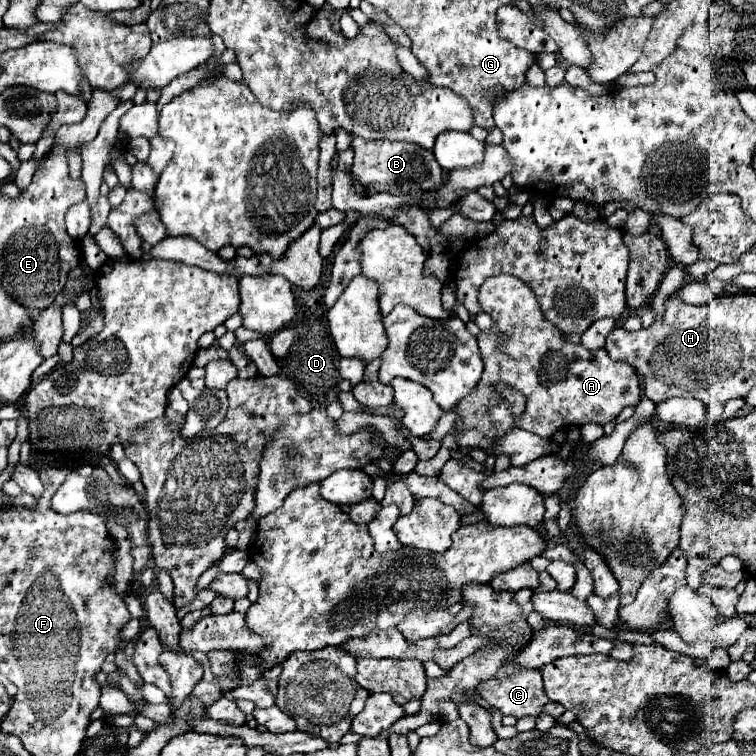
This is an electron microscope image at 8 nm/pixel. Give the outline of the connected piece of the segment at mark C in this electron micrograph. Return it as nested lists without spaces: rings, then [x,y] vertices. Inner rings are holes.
[[[503,664],[487,684],[479,686],[479,694],[503,716],[539,716],[549,702],[543,690],[539,670],[513,670]]]

